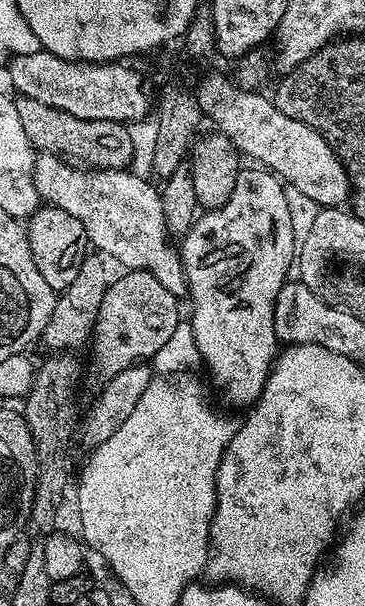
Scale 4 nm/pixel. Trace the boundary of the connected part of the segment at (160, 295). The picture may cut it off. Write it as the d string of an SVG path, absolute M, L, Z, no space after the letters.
M130 269L114 276L113 281L107 287L103 295L103 301L99 303L99 311L95 319L91 341L99 341L99 353L103 353L103 365L107 365L113 359L105 357L117 357L117 367L128 369L136 366L141 353L154 355L163 347L163 343L174 334L179 322L177 305L179 299L142 269Z

